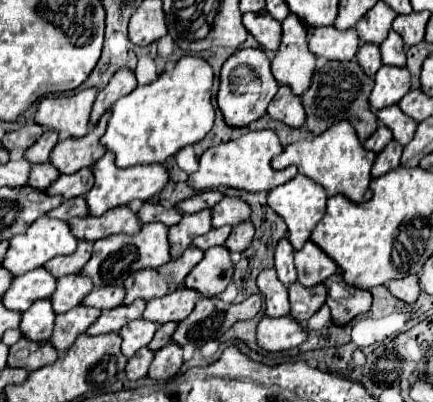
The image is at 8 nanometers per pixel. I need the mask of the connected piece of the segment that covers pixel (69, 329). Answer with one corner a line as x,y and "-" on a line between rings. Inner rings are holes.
75,306
73,310
59,314
55,320
55,330
51,336
51,344
59,350
65,352
69,350
69,346
73,346
75,338
79,334
83,334
95,320
97,316
101,316
101,310
97,308
89,308
89,306

